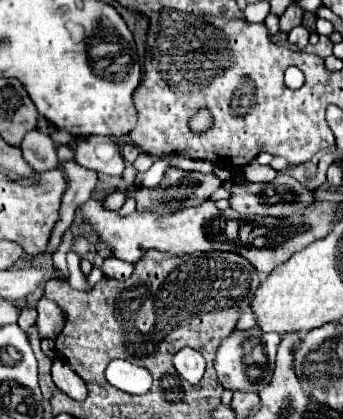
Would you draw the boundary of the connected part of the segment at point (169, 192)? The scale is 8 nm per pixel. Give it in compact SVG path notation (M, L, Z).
M168 167L162 181L156 187L132 185L132 187L124 189L124 193L126 193L126 197L136 199L136 211L154 211L158 215L168 215L174 211L182 211L186 207L202 205L206 199L210 199L210 195L218 187L222 187L222 181L212 173L198 173L198 171L184 171L178 167Z

